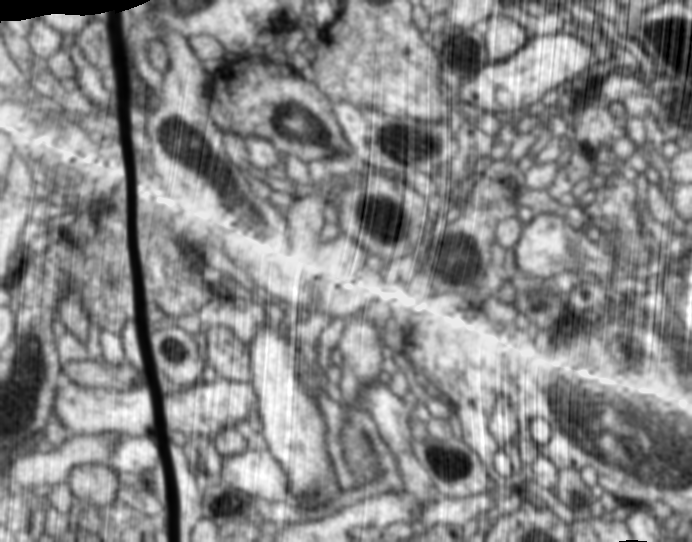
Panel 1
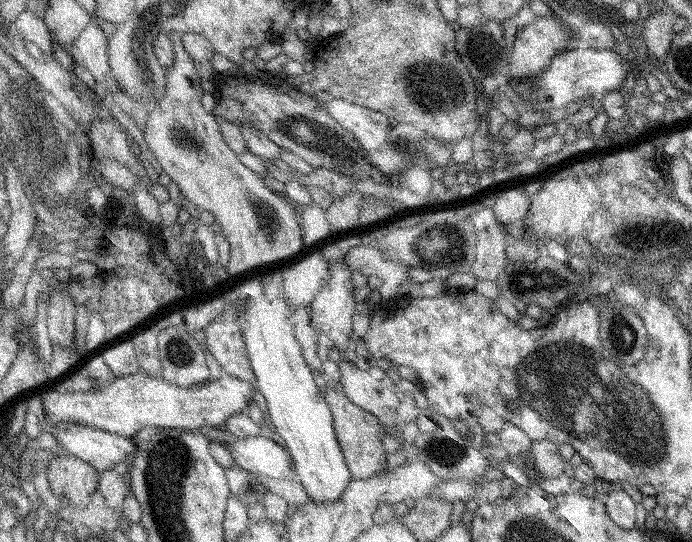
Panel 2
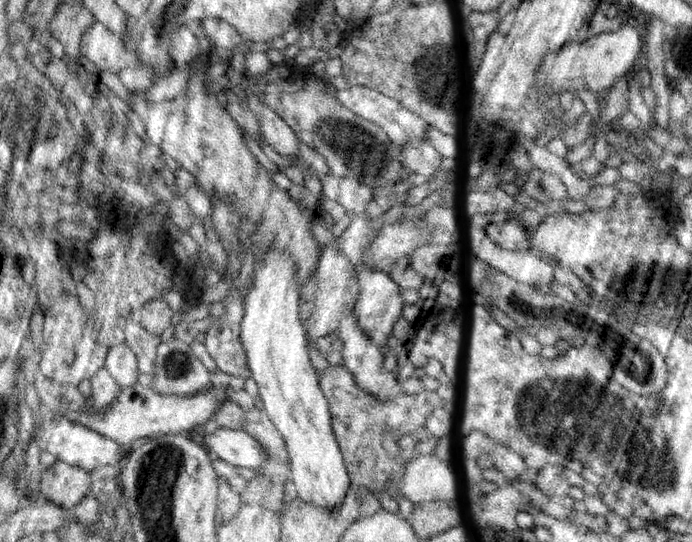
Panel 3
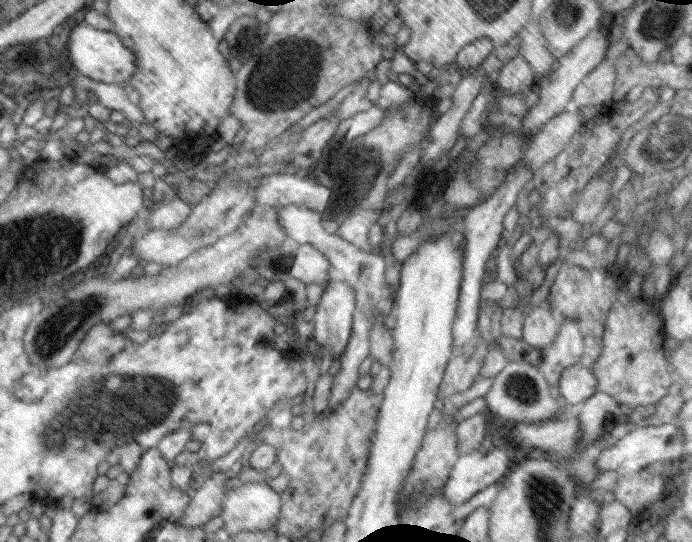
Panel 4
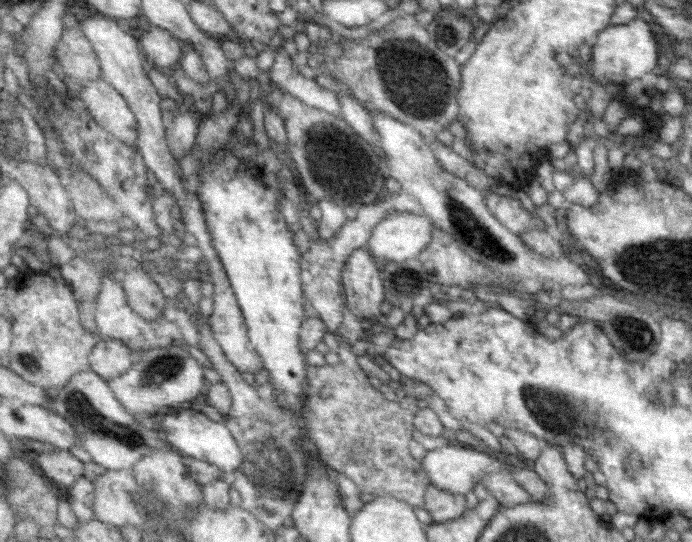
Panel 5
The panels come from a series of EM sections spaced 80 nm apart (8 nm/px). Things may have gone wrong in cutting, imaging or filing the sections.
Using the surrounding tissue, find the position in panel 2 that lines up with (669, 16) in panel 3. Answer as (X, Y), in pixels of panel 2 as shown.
(674, 31)

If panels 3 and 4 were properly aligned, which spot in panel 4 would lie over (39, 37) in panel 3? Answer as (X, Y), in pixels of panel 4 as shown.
(651, 81)

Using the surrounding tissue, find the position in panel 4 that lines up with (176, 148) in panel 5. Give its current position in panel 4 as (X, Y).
(506, 164)

